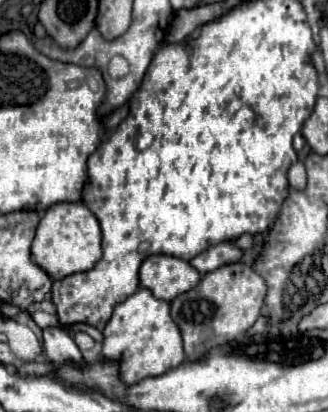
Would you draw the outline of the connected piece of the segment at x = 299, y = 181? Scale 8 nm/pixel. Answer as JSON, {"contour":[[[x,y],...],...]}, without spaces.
{"contour":[[[298,161],[292,168],[288,171],[288,180],[289,184],[298,190],[302,190],[306,187],[307,184],[307,174],[305,170],[305,166],[301,161]]]}

